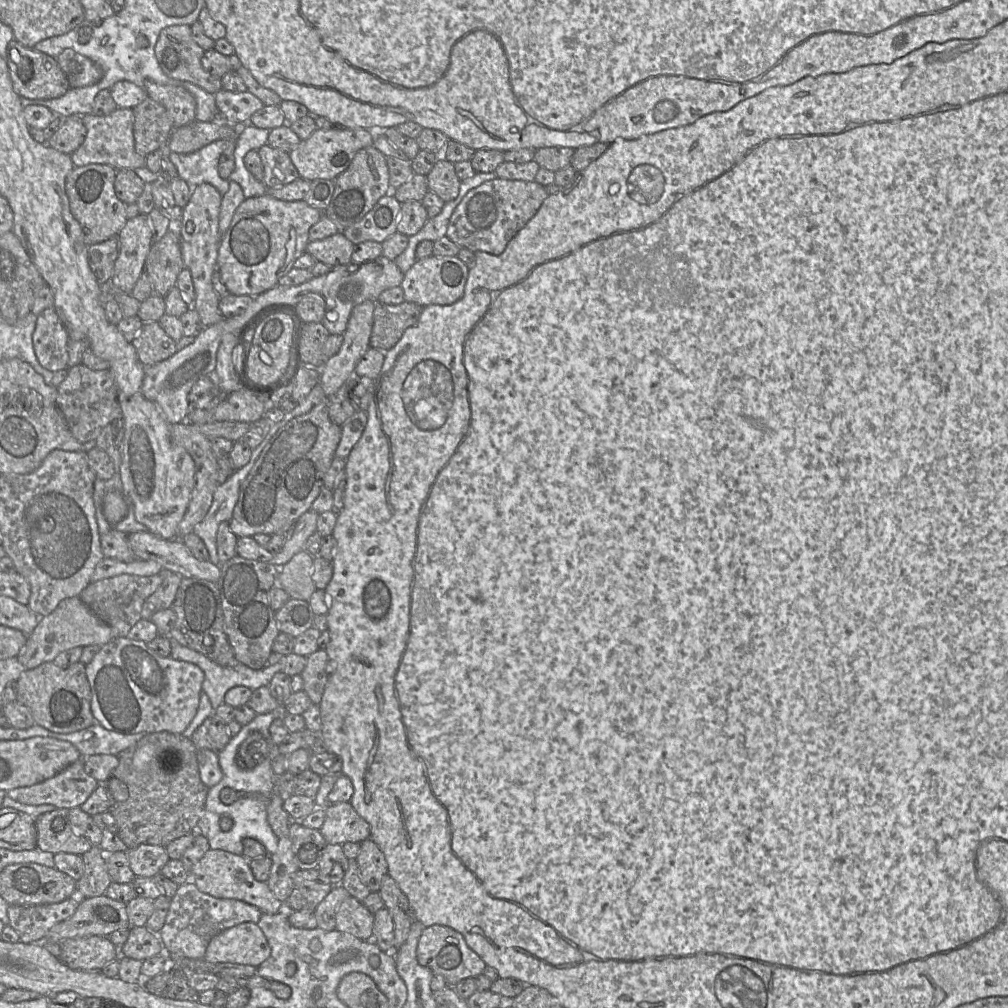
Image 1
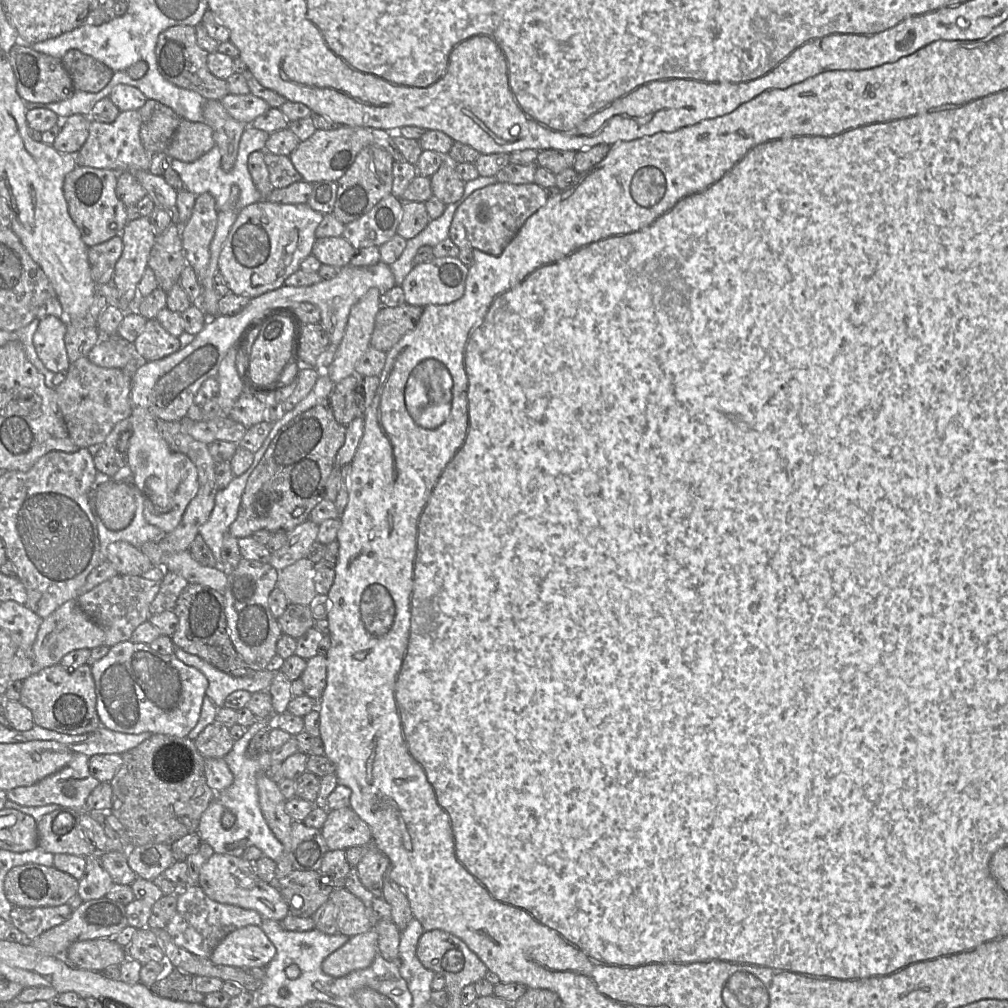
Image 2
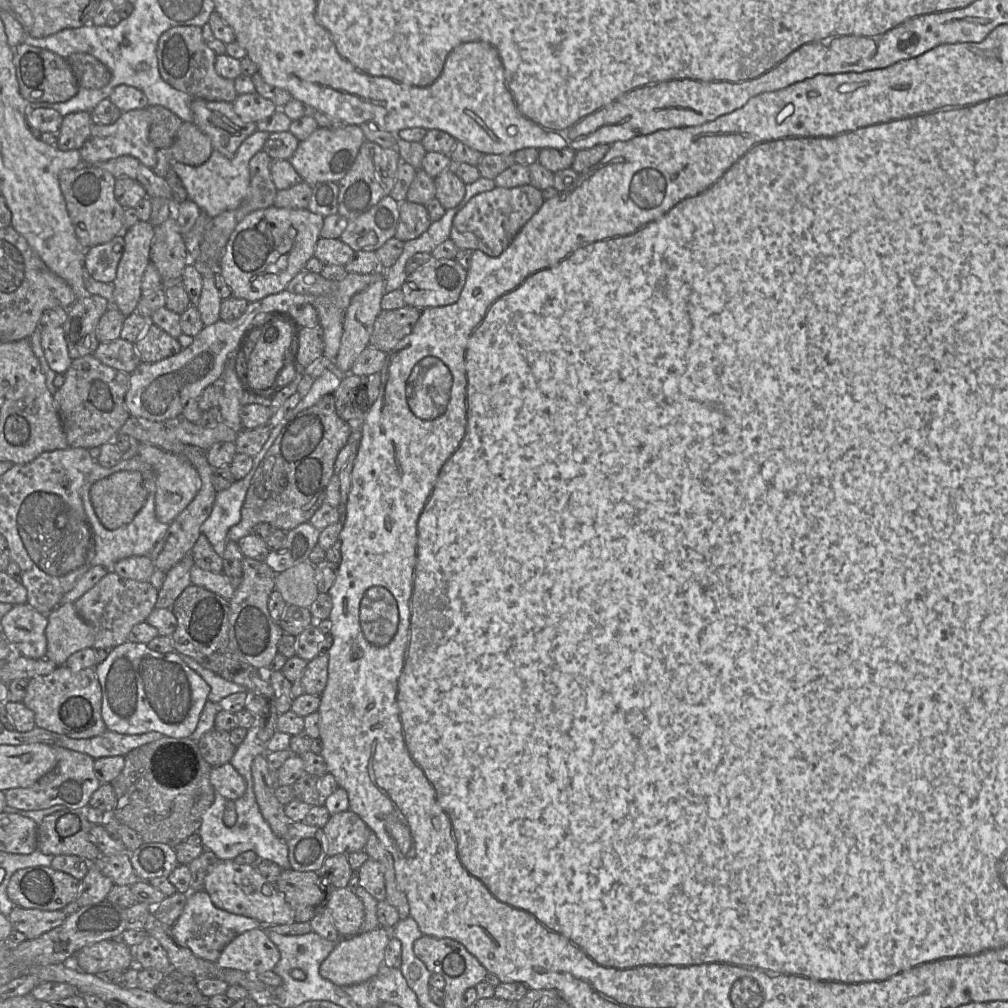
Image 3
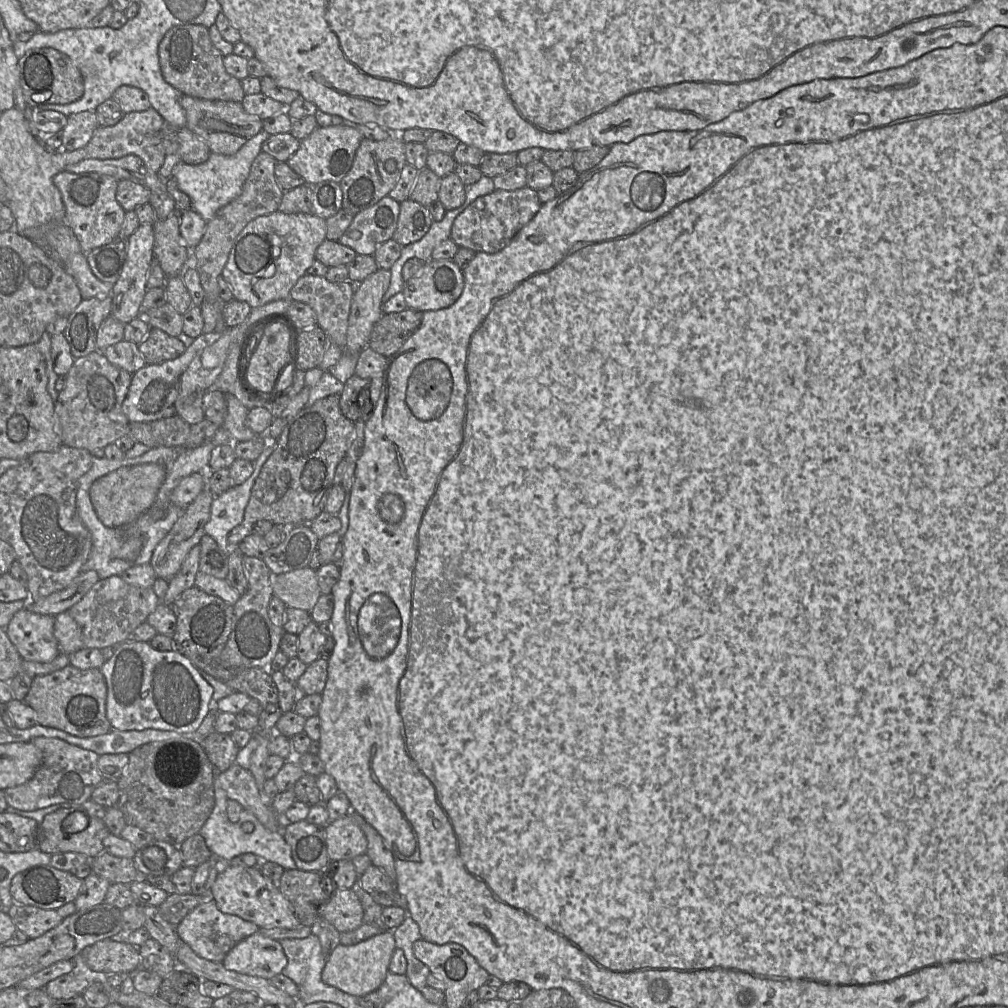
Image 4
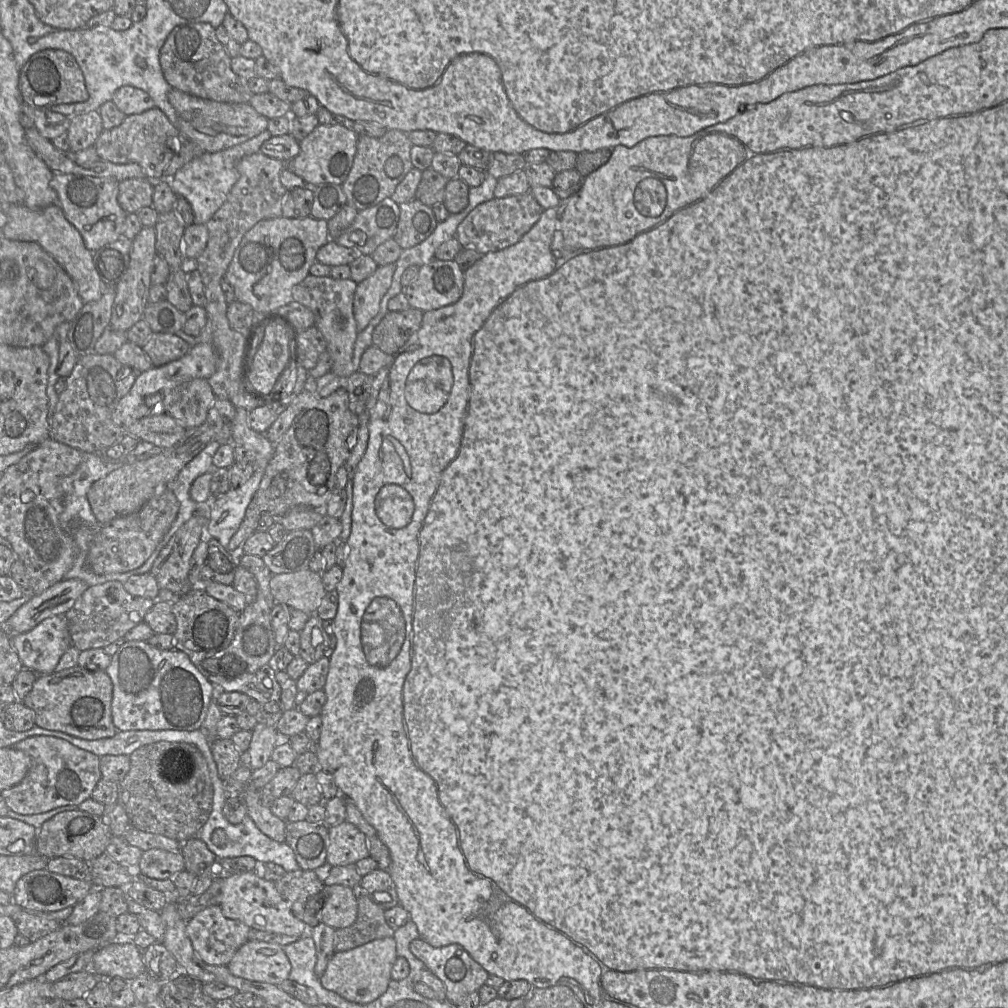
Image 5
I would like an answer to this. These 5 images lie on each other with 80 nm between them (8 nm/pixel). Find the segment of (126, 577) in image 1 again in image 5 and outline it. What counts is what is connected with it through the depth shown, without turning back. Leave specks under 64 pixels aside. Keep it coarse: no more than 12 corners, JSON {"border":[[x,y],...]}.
{"border":[[119,581],[88,587],[63,615],[71,645],[103,649],[156,600]]}

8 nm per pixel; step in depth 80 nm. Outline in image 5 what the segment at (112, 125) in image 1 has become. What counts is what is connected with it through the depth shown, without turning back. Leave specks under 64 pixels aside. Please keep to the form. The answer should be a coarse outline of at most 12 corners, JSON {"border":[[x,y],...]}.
{"border":[[157,107],[104,129],[100,160],[164,179],[181,133]]}

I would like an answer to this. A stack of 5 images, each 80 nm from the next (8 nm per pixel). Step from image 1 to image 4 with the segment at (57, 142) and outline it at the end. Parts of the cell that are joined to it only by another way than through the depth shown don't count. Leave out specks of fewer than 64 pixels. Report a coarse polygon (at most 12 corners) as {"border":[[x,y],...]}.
{"border":[[95,111],[67,117],[62,150],[87,146],[99,127]]}

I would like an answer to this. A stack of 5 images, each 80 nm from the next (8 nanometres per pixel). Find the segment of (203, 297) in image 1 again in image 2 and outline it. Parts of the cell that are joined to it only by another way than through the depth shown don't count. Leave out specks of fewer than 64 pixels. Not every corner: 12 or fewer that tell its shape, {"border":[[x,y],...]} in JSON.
{"border":[[196,197],[181,226],[186,264],[200,284],[216,231],[215,199]]}

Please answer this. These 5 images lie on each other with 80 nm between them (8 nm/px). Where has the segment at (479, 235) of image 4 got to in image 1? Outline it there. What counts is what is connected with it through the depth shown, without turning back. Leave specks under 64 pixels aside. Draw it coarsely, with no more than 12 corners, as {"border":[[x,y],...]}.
{"border":[[494,178],[468,191],[445,237],[500,255],[548,196]]}

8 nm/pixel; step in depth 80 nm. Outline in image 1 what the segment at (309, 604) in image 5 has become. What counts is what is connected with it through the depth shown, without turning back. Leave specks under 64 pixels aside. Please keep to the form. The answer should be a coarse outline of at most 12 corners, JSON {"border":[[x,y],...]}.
{"border":[[301,550],[279,568],[277,584],[309,601],[314,557]]}

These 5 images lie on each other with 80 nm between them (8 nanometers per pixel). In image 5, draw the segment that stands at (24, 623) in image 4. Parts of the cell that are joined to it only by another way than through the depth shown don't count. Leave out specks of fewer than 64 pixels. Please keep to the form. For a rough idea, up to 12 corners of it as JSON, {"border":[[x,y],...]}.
{"border":[[64,616],[11,634],[24,669],[54,672],[71,646]]}

